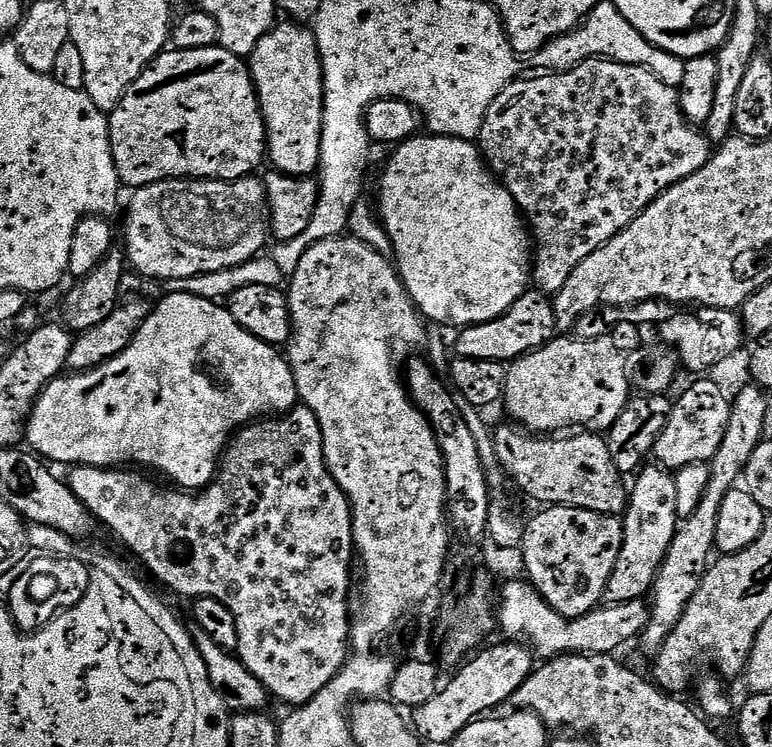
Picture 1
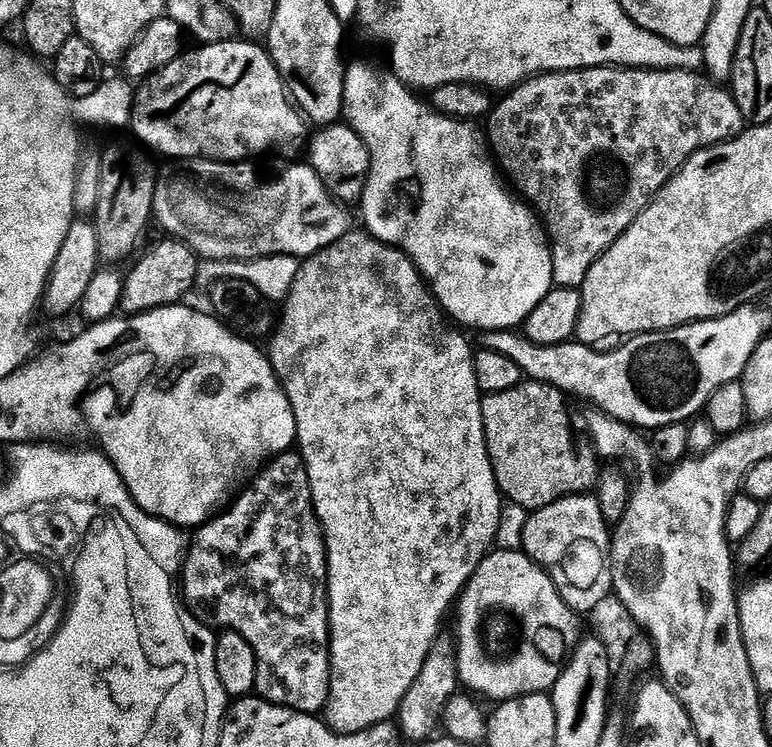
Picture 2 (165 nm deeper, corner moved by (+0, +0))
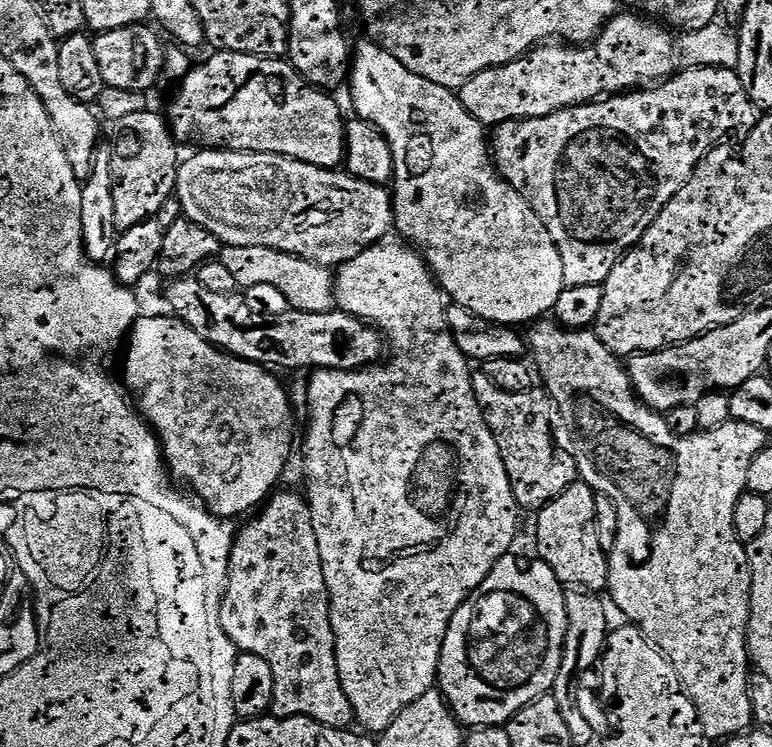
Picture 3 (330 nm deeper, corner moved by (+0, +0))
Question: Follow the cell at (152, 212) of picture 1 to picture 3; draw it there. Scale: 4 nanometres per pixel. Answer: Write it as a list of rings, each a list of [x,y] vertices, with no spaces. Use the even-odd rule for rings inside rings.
[[[200,150],[197,156],[181,163],[176,169],[175,203],[180,203],[183,219],[202,226],[210,235],[227,247],[264,247],[274,251],[282,251],[288,255],[300,256],[304,260],[315,261],[323,266],[339,266],[353,260],[362,250],[370,245],[383,241],[388,232],[391,233],[395,220],[392,212],[391,193],[385,187],[369,184],[366,180],[357,180],[355,176],[344,170],[329,170],[295,160],[289,156],[279,156],[269,152],[234,152],[231,150]]]

